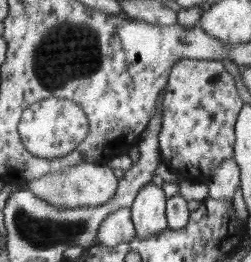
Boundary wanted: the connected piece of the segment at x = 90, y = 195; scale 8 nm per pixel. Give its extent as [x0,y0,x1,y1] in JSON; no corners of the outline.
[30,163,122,208]

